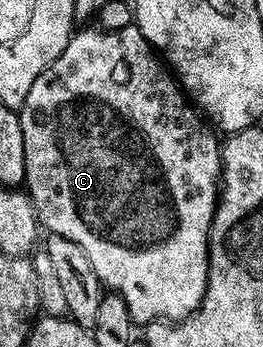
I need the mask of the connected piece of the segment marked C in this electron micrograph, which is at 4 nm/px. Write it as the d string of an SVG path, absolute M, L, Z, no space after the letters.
M97 27L79 29L82 30L75 37L73 34L67 40L61 55L38 76L36 83L32 83L28 90L28 99L24 99L22 108L17 110L20 131L24 135L25 192L30 195L30 202L38 213L41 228L47 234L55 233L64 239L72 239L72 243L80 243L84 255L88 255L88 263L92 263L92 271L96 271L98 282L109 292L120 295L124 303L128 303L130 318L135 323L144 327L149 321L182 321L198 310L208 283L210 228L218 206L222 175L219 134L203 120L199 110L191 104L172 76L171 70L159 60L156 50L146 42L137 27L124 31L106 31Z

